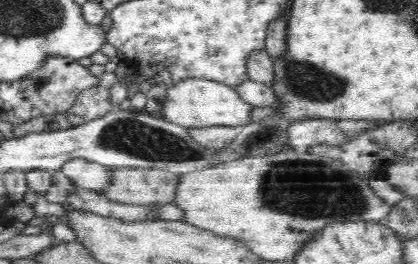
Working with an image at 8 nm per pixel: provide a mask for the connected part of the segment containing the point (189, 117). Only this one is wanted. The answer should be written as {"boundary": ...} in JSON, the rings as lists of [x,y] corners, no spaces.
{"boundary":[[[191,79],[182,81],[175,88],[167,90],[167,97],[161,112],[166,121],[186,127],[241,127],[252,121],[256,108],[255,105],[244,100],[239,90],[231,85],[212,80]]]}

